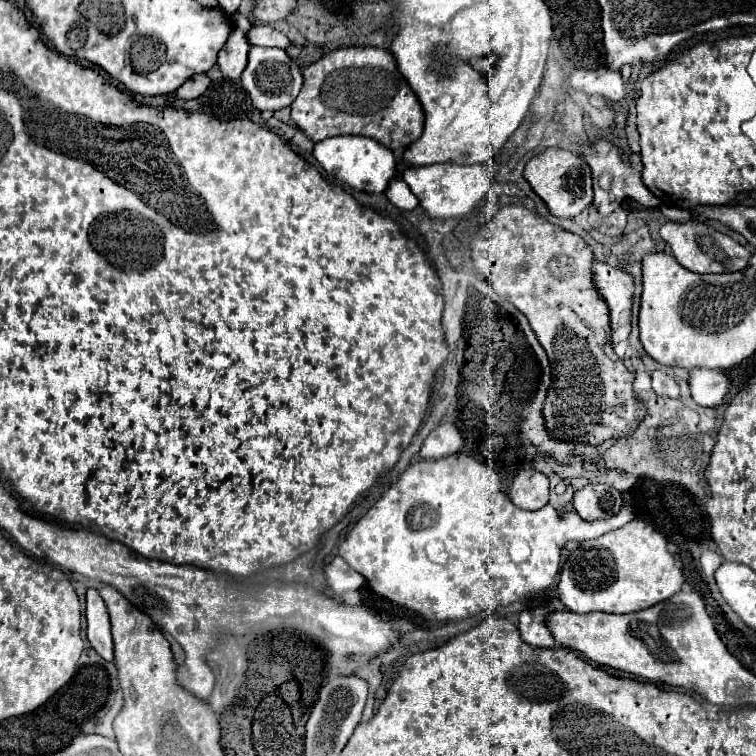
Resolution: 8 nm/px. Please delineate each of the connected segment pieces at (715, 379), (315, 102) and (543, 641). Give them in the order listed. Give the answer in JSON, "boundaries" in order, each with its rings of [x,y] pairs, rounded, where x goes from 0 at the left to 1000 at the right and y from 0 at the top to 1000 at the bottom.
{"boundaries":[[[[917,487],[911,489],[911,513],[917,529],[925,537],[951,537],[962,521],[964,503],[951,489],[930,489]]],[[[448,63],[406,87],[401,103],[401,116],[385,138],[385,159],[411,188],[467,177],[488,180],[525,201],[560,175],[560,143],[512,66]]],[[[708,804],[708,807],[689,810],[687,825],[684,825],[689,847],[708,857],[737,857],[734,844],[729,841],[726,831],[718,823],[721,812],[724,812],[724,804]]]]}

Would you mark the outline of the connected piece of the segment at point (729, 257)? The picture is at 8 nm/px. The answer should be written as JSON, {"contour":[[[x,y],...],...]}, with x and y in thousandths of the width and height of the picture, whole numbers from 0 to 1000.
{"contour":[[[909,291],[909,294],[882,294],[874,299],[874,315],[888,325],[890,339],[901,352],[906,352],[914,360],[925,362],[954,362],[954,360],[975,360],[988,354],[988,347],[993,341],[993,333],[985,331],[980,323],[967,317],[962,310],[954,310],[943,304],[940,299],[922,294],[922,291]]]}

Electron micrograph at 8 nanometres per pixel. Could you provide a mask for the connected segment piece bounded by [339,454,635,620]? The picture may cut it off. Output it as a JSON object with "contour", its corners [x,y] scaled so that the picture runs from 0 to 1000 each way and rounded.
{"contour":[[[599,601],[594,606],[583,606],[583,608],[557,608],[557,611],[549,611],[544,614],[528,632],[528,638],[522,643],[517,643],[499,664],[493,672],[488,672],[488,677],[467,696],[467,701],[456,709],[456,714],[451,717],[448,722],[448,735],[464,746],[467,754],[472,754],[475,759],[483,762],[483,767],[488,770],[488,775],[515,791],[517,796],[525,796],[530,802],[538,802],[541,807],[546,810],[554,810],[560,812],[565,820],[612,820],[612,817],[620,817],[620,815],[628,815],[638,808],[655,810],[660,802],[673,802],[679,796],[684,796],[692,786],[700,786],[700,783],[716,783],[721,778],[726,778],[731,770],[734,770],[734,762],[737,762],[737,754],[739,754],[739,730],[745,725],[745,720],[750,714],[782,714],[782,712],[790,712],[800,704],[808,704],[808,701],[816,701],[821,698],[824,693],[829,693],[832,688],[837,688],[840,680],[837,680],[837,672],[821,672],[819,680],[808,683],[808,685],[800,685],[800,688],[784,688],[784,690],[776,690],[771,688],[769,683],[763,683],[761,677],[750,677],[747,683],[737,680],[731,675],[729,667],[724,667],[721,672],[716,675],[708,675],[708,677],[697,677],[697,675],[689,675],[684,672],[673,656],[663,648],[663,635],[660,630],[639,611],[628,608],[628,606],[620,606],[615,601]]]}

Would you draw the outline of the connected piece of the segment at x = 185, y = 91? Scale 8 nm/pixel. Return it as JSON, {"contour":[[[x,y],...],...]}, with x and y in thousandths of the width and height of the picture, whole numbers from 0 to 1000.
{"contour":[[[261,98],[261,101],[253,101],[231,124],[239,132],[255,132],[266,127],[274,119],[274,114],[276,114],[276,103],[271,98]]]}

